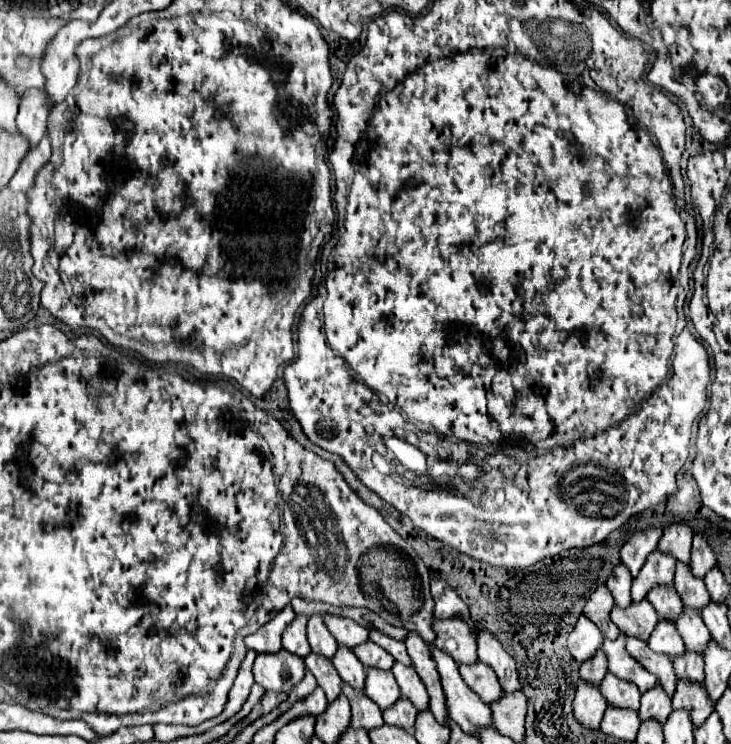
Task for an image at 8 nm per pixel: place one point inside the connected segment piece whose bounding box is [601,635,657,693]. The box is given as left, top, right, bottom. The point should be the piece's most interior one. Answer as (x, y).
(621, 665)

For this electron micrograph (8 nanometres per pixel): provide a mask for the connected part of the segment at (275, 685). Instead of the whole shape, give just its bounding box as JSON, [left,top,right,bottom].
[253,649,305,693]

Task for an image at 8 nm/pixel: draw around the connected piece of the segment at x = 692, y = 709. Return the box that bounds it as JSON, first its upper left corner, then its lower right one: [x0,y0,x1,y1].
[673,681,713,727]

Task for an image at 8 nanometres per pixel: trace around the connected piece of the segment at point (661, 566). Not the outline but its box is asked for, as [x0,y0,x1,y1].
[631,551,675,601]

